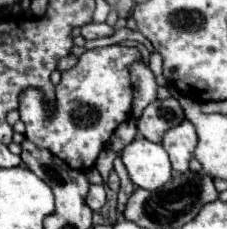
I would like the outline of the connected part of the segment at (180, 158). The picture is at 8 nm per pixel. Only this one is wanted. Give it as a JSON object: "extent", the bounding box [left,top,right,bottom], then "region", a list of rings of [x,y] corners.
{"extent":[162,120,196,172],"region":[[[190,120],[180,122],[178,126],[170,128],[164,134],[162,146],[166,148],[172,168],[176,172],[186,172],[188,170],[188,162],[192,158],[192,152],[196,148],[196,130],[192,126]]]}

